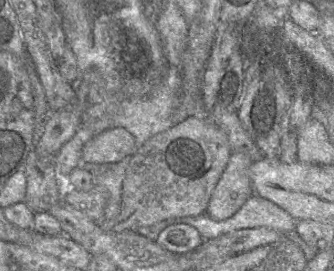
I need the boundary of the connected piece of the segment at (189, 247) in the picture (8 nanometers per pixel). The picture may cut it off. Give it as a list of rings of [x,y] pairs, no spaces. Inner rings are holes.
[[[174,224],[160,232],[156,239],[165,250],[175,254],[185,254],[197,249],[204,240],[198,231],[184,224]]]

